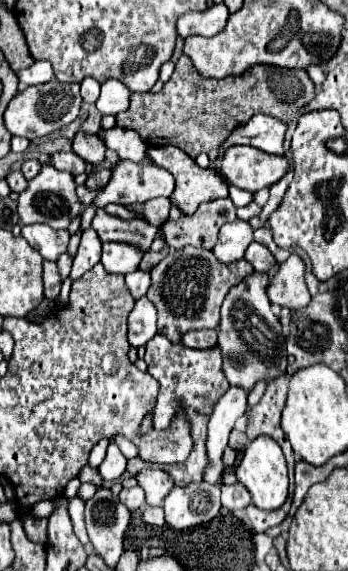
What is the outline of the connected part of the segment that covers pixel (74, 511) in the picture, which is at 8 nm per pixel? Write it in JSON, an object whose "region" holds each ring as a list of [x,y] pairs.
{"region":[[[74,496],[68,500],[68,514],[74,526],[74,534],[78,536],[78,540],[88,546],[88,534],[86,534],[86,526],[84,526],[84,500],[80,496]]]}

